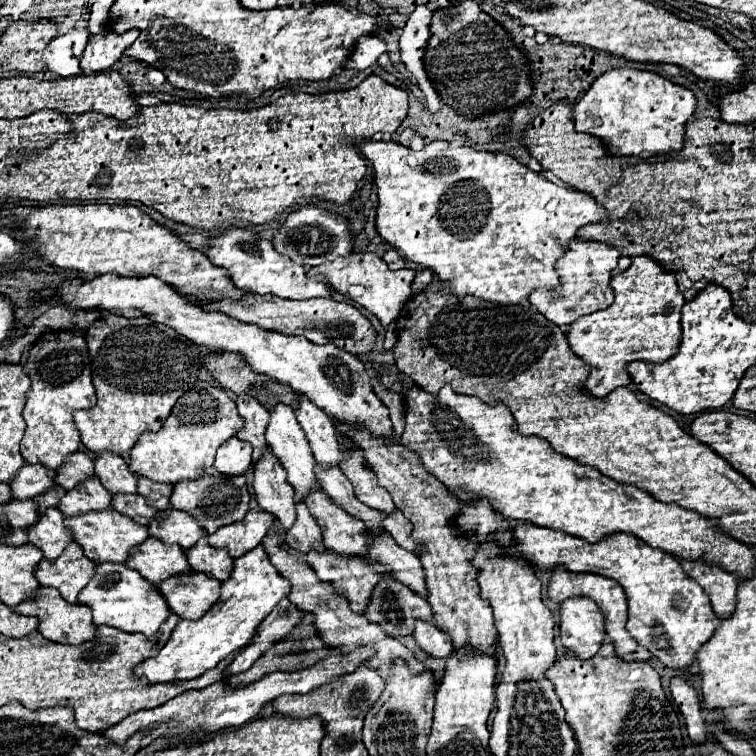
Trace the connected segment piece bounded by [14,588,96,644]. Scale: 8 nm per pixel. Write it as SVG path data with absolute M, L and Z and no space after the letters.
M44 588L40 592L40 598L34 600L34 602L26 602L22 606L16 606L14 608L18 614L24 614L24 616L36 616L40 620L40 626L38 626L38 632L52 640L52 642L62 642L62 644L82 644L82 642L88 642L96 636L96 626L92 622L92 610L84 604L68 604L58 590L54 588Z

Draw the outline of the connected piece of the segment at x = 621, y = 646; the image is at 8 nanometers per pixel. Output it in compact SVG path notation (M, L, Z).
M554 570L552 578L550 578L550 584L548 584L548 596L556 602L562 602L570 596L588 596L592 598L598 608L602 610L604 614L604 626L606 626L606 634L608 638L612 640L614 648L616 648L616 656L618 658L624 658L624 656L630 656L636 652L638 648L638 642L630 636L630 632L626 630L626 620L628 620L628 604L626 604L626 594L622 590L622 586L618 586L618 582L614 582L612 578L606 578L606 576L598 576L598 574L574 574L574 572L568 572L568 570Z

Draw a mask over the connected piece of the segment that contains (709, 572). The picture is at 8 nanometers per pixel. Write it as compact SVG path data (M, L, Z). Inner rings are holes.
M682 558L682 570L694 578L704 592L710 596L714 612L724 618L734 612L736 606L736 576L724 570L720 564L706 564L702 558L686 560Z

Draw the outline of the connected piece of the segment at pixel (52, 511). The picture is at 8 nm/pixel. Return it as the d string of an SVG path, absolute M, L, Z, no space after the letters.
M48 508L40 516L38 526L30 530L28 542L38 546L44 552L44 558L56 560L62 554L62 550L70 542L74 542L74 538L70 528L66 526L66 516L58 508Z

